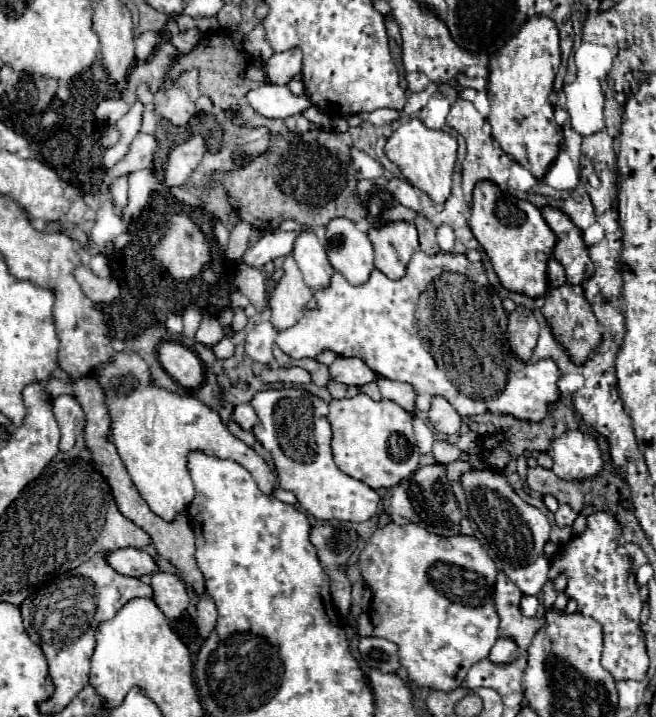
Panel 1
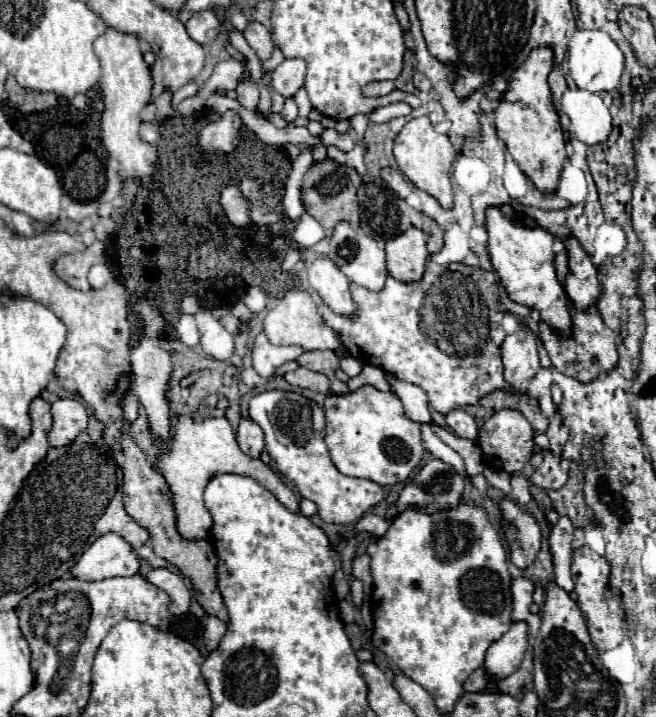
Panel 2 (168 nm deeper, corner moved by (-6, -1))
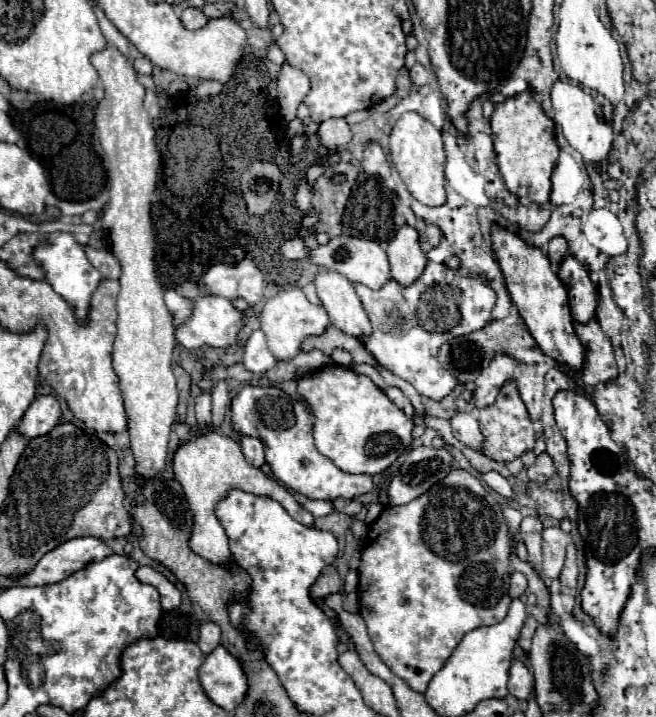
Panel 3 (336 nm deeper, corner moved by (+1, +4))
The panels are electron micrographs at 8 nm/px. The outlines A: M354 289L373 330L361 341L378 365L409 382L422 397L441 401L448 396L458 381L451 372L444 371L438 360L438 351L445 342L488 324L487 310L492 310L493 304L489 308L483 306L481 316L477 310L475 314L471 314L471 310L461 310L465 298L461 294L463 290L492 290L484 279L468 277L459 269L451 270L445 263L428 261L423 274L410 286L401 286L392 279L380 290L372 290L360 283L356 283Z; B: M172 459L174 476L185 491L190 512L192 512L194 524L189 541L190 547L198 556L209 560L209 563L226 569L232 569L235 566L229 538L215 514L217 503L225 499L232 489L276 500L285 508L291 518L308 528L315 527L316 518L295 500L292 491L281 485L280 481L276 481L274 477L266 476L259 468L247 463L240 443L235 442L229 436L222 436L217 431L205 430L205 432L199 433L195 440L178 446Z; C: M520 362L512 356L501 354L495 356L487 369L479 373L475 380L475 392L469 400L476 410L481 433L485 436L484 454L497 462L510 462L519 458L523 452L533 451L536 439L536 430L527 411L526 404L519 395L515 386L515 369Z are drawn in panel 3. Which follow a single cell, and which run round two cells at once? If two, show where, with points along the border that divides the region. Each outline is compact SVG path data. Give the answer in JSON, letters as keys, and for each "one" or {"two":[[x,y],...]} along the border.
{"A":"one","B":"one","C":{"two":[[513,379],[507,379],[500,386],[498,394],[490,405],[476,410]]}}

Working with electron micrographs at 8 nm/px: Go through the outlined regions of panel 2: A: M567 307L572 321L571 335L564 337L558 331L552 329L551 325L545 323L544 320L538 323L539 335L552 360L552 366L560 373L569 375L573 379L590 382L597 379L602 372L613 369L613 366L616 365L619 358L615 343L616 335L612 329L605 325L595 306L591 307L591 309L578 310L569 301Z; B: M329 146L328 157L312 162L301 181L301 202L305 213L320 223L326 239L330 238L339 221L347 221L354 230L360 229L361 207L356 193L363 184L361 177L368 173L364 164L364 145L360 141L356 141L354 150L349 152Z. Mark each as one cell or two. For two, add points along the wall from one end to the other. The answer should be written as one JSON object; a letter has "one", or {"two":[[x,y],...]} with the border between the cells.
{"A":"one","B":{"two":[[327,157],[350,165],[360,177]]}}

